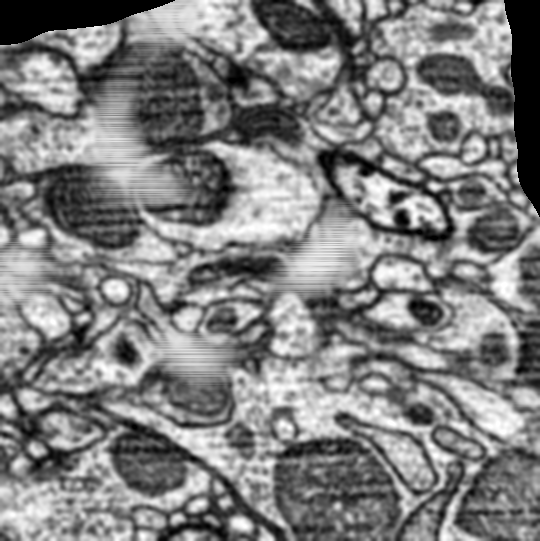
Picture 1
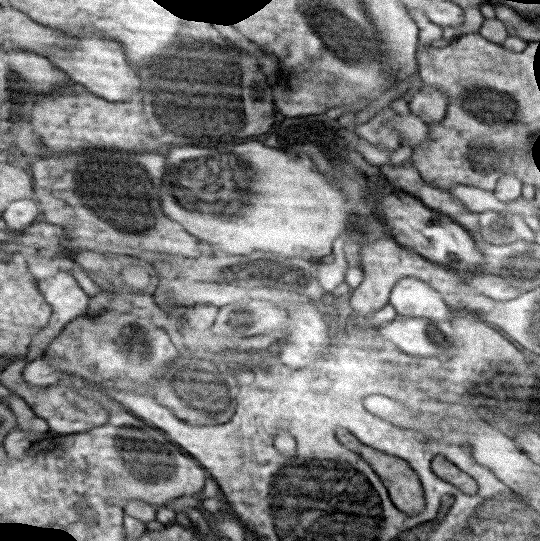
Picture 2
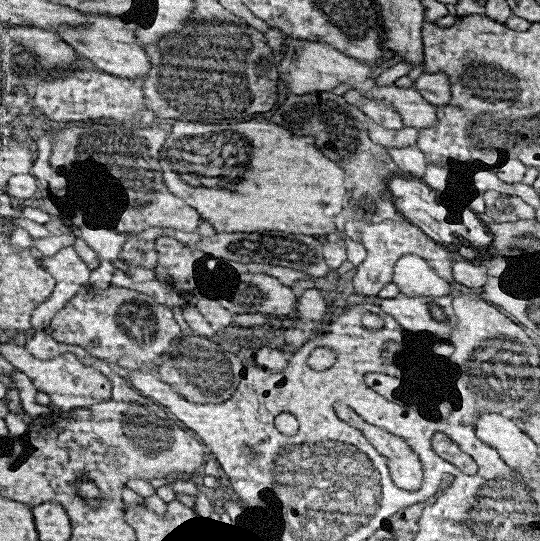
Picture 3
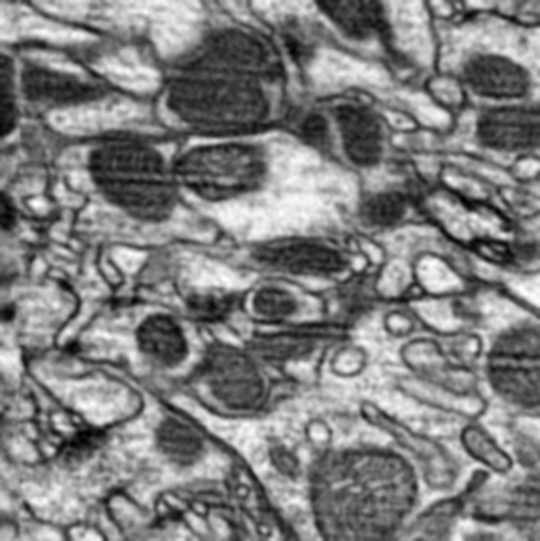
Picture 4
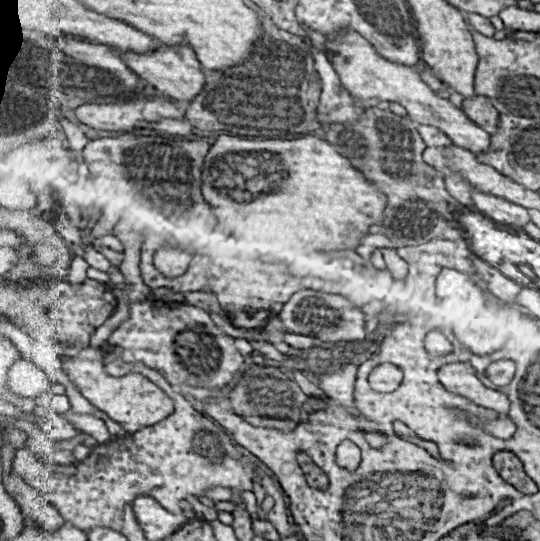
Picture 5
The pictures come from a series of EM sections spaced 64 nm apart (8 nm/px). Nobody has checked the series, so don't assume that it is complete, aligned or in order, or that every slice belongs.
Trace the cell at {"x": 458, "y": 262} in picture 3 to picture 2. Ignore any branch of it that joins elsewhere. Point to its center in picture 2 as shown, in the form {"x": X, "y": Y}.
{"x": 471, "y": 300}

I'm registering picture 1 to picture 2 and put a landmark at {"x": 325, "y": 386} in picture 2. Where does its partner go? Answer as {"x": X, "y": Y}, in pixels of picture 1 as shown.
{"x": 318, "y": 372}

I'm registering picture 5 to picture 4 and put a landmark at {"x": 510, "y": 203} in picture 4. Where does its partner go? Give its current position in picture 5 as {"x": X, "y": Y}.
{"x": 538, "y": 225}

